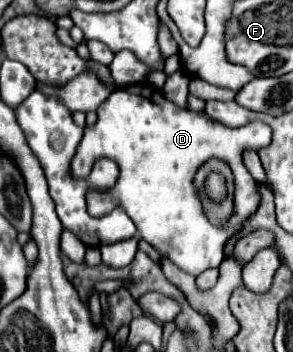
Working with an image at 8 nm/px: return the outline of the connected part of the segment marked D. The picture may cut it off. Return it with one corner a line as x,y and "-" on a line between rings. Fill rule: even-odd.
148,81
138,83
138,85
126,85
126,87
118,87
110,93
110,97
96,109
98,121
90,127
84,127
84,137
78,145
76,157
72,161
72,173
76,177
88,177
90,175
90,165
98,159
98,157
108,157
112,161
118,163
120,175
114,183
114,187
110,189
88,189
88,213
94,217
102,217
106,213
110,213
116,207
122,207
128,217
132,217
138,235
142,239
146,239
154,249
160,251
160,255
166,255
172,263
176,263
180,269
184,269
186,273
198,277
202,271
210,269
210,267
218,267
224,259
224,243
240,229
242,221
246,221
258,207
260,203
260,193
256,189
256,183
252,179
252,175
248,173
248,169
242,163
242,153
246,149
259,150
270,144
272,139
272,129
262,123
262,121
252,121
244,125
244,127
226,127
220,121
210,119
204,111
190,111
190,109
178,109
178,105
174,105
172,101
166,101
166,97
162,97
162,91
154,89
154,87
146,87
152,85
-
210,157
218,157
230,163
232,173
234,173
234,183
236,183
236,193
234,193
234,215
230,217
228,225
218,229
214,227
202,213
202,205
200,199
192,187
192,175
196,173
196,169

